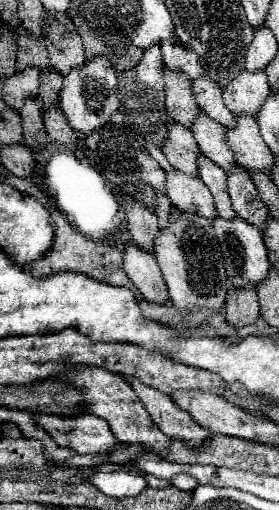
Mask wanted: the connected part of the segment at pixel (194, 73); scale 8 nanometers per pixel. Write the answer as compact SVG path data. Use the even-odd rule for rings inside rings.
M163 41L161 51L163 51L163 61L169 69L181 69L181 71L187 73L189 79L195 79L195 77L203 75L199 55L191 47L187 47L183 43L173 43L173 41L165 43Z

